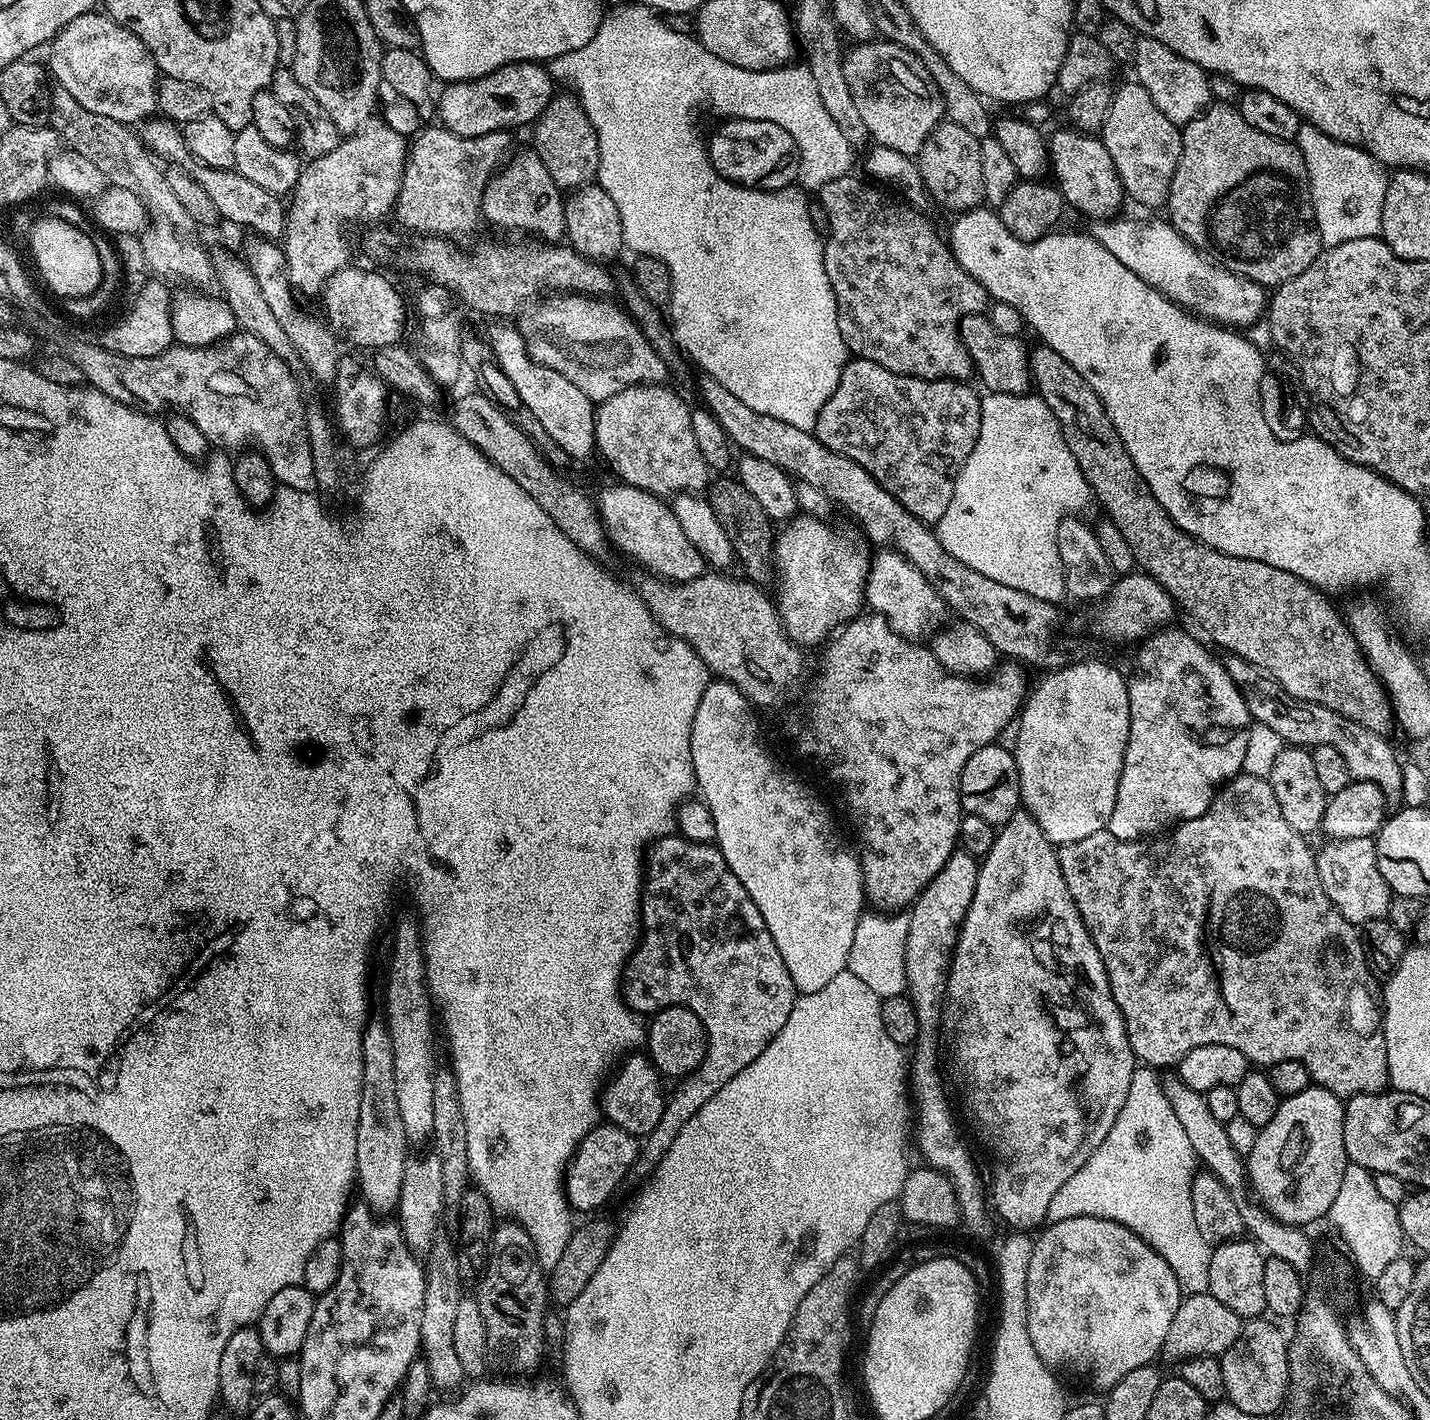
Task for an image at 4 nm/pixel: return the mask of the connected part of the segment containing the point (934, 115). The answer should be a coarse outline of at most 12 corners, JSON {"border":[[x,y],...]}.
{"border":[[883,38],[843,57],[867,135],[915,157],[945,119],[910,50]]}

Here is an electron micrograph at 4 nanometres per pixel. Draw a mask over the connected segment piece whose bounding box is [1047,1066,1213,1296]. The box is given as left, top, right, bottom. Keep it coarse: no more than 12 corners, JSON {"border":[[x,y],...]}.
{"border":[[1137,1067],[1110,1134],[1050,1198],[1047,1223],[1118,1222],[1208,1291],[1196,1155]]}

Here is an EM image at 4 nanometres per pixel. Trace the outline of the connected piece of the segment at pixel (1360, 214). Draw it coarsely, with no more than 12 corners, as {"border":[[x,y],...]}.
{"border":[[1307,122],[1321,245],[1379,237],[1389,178],[1365,148]]}

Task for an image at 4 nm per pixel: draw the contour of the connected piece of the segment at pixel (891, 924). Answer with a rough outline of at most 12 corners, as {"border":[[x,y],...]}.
{"border":[[867,911],[847,971],[883,1000],[903,995],[905,913]]}

